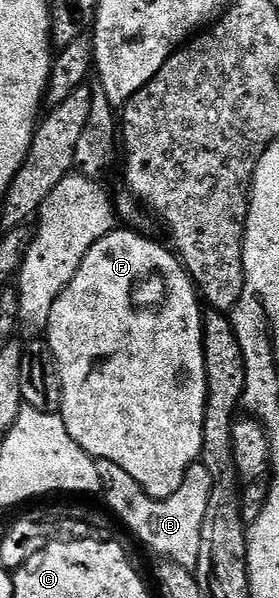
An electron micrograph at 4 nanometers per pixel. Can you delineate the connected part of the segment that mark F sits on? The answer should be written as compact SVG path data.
M112 228L107 235L81 260L81 268L77 268L77 276L69 280L69 284L57 296L53 308L49 312L45 340L51 346L55 361L59 364L59 379L63 385L63 404L61 417L69 428L69 436L77 440L86 454L98 460L104 458L129 472L133 480L150 498L168 498L181 488L187 470L200 461L203 452L203 425L207 408L207 360L203 347L203 316L204 307L201 305L201 294L192 277L187 273L187 267L170 249L166 250L159 242L146 238L146 233L135 228Z

